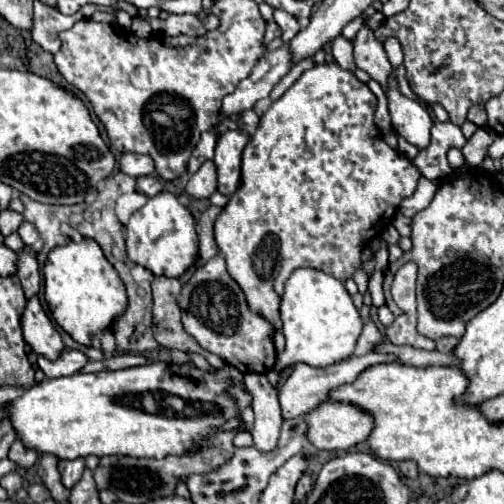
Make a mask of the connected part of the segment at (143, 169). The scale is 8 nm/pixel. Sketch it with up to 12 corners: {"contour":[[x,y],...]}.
{"contour":[[122,154],[120,170],[138,178],[152,174],[152,158],[146,154]]}

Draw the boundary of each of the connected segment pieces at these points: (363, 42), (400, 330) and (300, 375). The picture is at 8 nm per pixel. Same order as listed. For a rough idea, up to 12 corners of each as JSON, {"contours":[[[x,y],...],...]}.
{"contours":[[[364,24],[354,44],[356,66],[388,92],[392,66]],[[402,314],[386,330],[392,344],[434,350],[416,332],[416,314]],[[368,352],[324,368],[296,364],[278,390],[282,418],[292,420],[352,384],[372,364],[394,362]]]}

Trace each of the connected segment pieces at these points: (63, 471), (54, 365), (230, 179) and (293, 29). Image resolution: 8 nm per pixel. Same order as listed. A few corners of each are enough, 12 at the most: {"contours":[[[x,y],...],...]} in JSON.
{"contours":[[[84,458],[60,460],[58,472],[66,488],[80,480]],[[64,350],[56,362],[38,356],[48,378],[78,374],[88,362],[78,350]],[[244,130],[220,134],[214,164],[218,192],[232,196],[240,186]],[[274,10],[284,42],[290,42],[300,30],[296,18]]]}

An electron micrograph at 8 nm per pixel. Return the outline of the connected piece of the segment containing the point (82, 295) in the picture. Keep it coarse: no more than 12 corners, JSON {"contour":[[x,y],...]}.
{"contour":[[92,238],[48,252],[52,318],[100,348],[128,306],[124,282]]}

